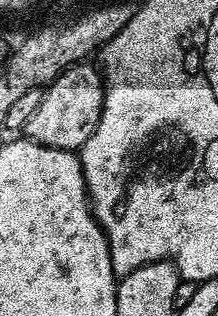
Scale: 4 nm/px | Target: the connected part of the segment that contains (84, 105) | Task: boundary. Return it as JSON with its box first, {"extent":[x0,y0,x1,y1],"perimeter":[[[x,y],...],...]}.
{"extent":[21,63,104,151],"perimeter":[[[80,63],[60,73],[50,85],[43,89],[43,98],[33,111],[29,123],[21,130],[22,136],[45,147],[78,151],[97,131],[97,123],[103,110],[104,80],[100,70],[91,63]]]}

